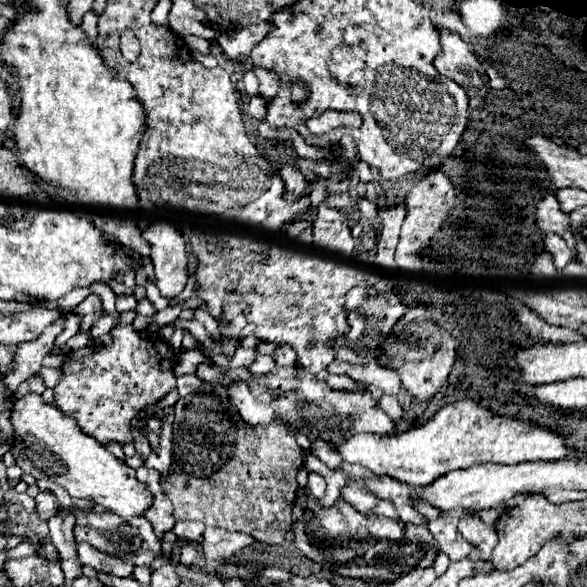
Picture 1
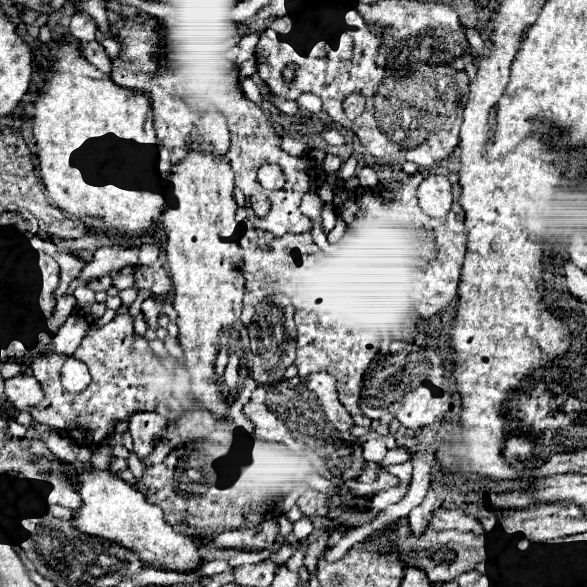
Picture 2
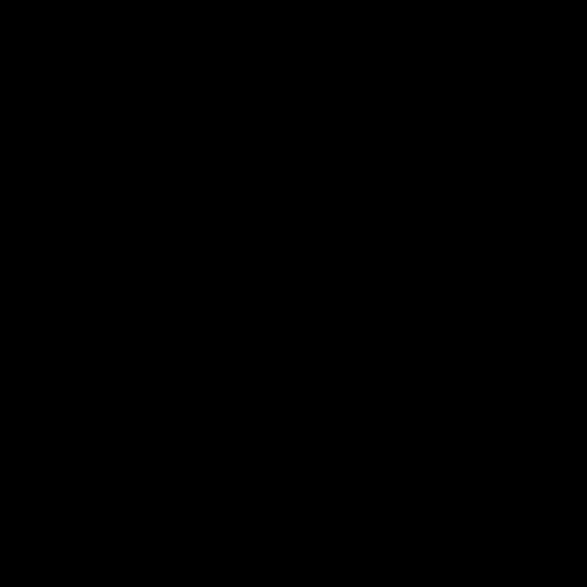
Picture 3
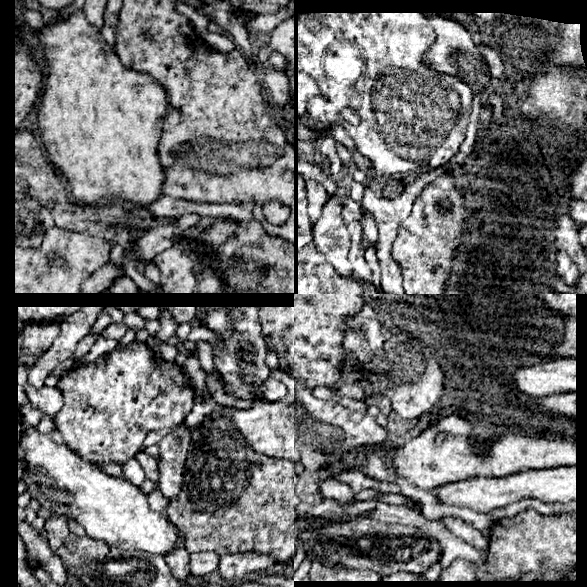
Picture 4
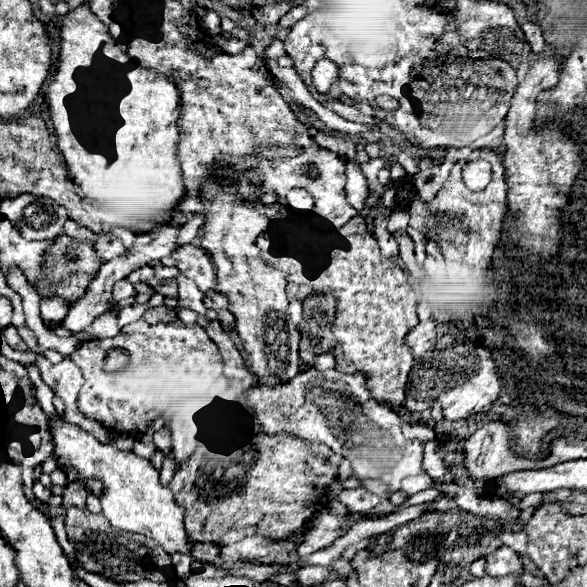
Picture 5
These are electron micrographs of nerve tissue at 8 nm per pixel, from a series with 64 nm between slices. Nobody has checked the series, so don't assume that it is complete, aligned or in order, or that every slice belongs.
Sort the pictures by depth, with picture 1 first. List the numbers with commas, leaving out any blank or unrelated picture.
1, 4, 5, 2

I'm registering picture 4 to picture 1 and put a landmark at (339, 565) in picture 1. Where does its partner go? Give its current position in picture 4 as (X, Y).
(325, 560)

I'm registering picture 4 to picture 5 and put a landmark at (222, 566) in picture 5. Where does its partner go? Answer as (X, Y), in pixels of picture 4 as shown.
(223, 574)

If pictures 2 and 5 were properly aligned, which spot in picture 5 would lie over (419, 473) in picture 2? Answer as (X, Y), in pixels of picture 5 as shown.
(457, 462)

